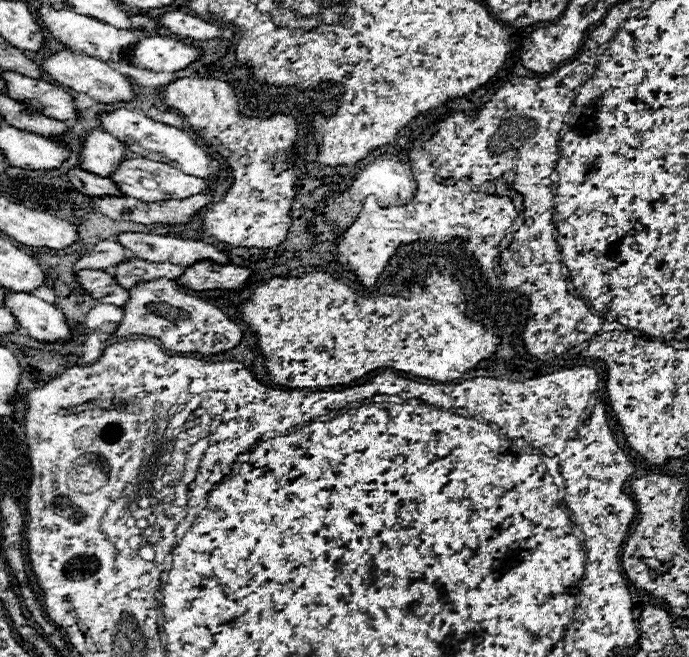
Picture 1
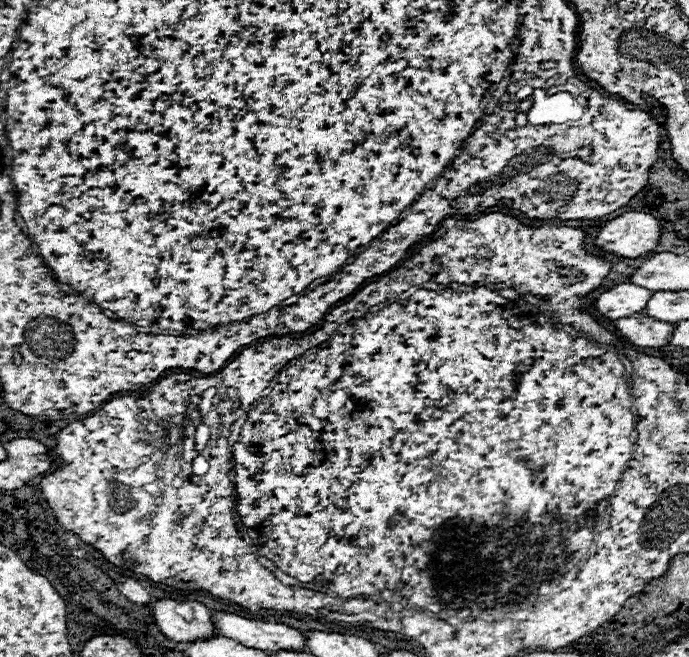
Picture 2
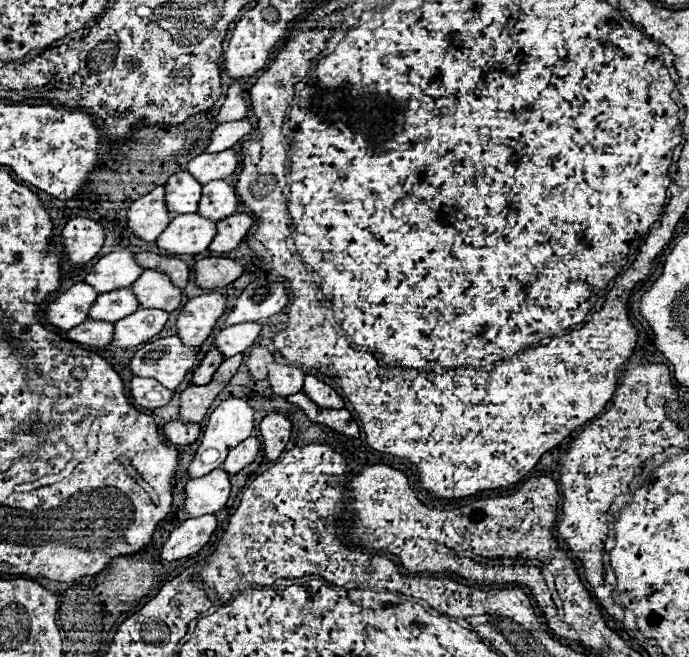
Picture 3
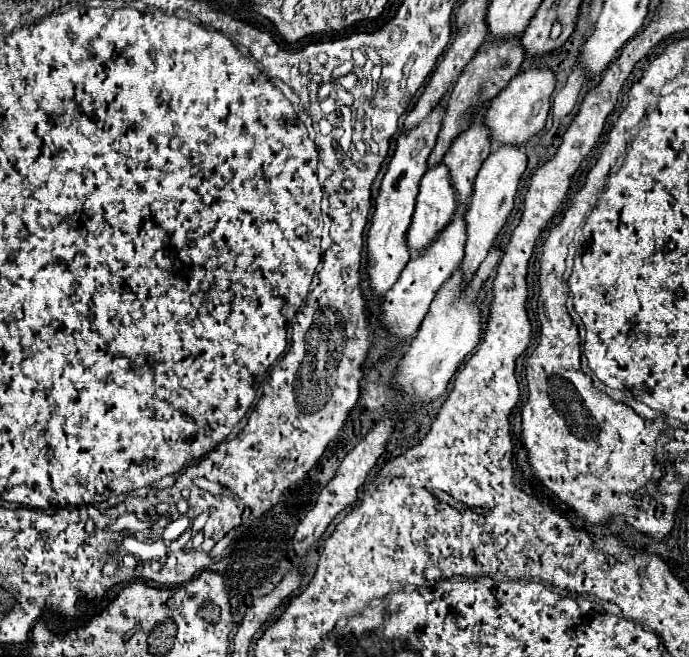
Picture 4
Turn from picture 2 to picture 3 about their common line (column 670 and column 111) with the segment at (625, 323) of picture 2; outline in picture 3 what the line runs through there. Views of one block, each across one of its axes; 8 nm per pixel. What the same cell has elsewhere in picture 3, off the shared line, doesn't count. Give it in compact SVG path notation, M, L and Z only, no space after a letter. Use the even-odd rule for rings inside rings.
M86 320L84 324L78 324L76 328L70 328L68 338L86 344L86 346L106 346L112 340L112 324L110 322L98 322L98 320Z

